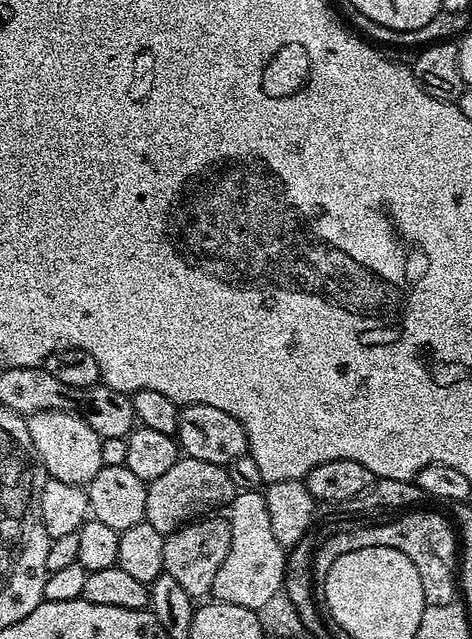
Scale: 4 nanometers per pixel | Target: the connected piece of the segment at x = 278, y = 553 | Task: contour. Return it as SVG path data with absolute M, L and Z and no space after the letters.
M237 491L232 503L226 508L226 519L230 526L230 550L226 550L226 558L214 577L211 599L222 604L261 610L284 587L286 559L285 548L270 531L270 513L266 510L263 491Z

